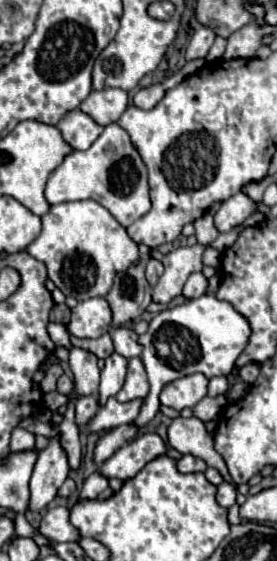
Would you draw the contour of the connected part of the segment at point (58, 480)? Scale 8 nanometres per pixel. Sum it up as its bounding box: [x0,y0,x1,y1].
[30,436,68,510]

